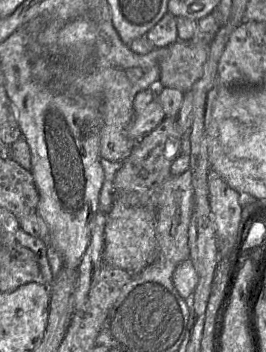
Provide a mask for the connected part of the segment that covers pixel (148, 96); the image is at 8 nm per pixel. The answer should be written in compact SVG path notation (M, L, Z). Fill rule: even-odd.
M148 88L138 92L133 102L134 118L130 123L127 136L139 141L155 129L165 118L157 91Z

